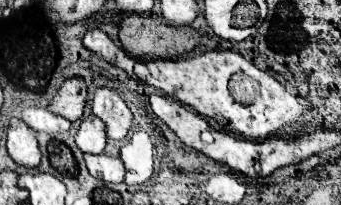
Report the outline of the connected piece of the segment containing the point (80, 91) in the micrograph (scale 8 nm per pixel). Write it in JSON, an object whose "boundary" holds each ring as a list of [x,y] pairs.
{"boundary":[[[69,78],[63,82],[63,86],[57,90],[55,98],[49,104],[49,110],[57,116],[67,118],[69,122],[75,122],[81,118],[83,108],[87,102],[87,86],[81,78]]]}

